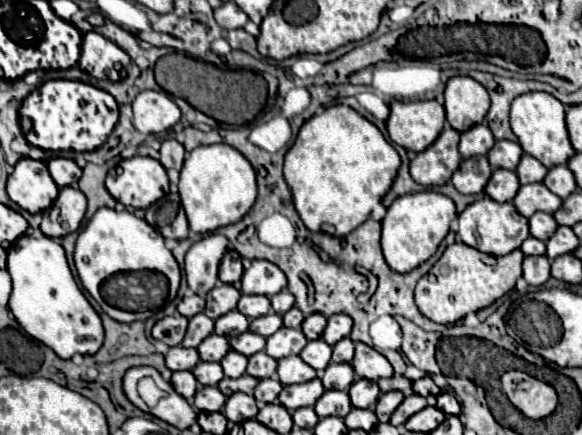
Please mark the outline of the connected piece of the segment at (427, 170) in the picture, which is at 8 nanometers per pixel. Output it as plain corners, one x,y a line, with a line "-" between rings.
444,126
440,136
410,160
410,174
422,186
438,186
450,180
462,156
458,152
460,132

